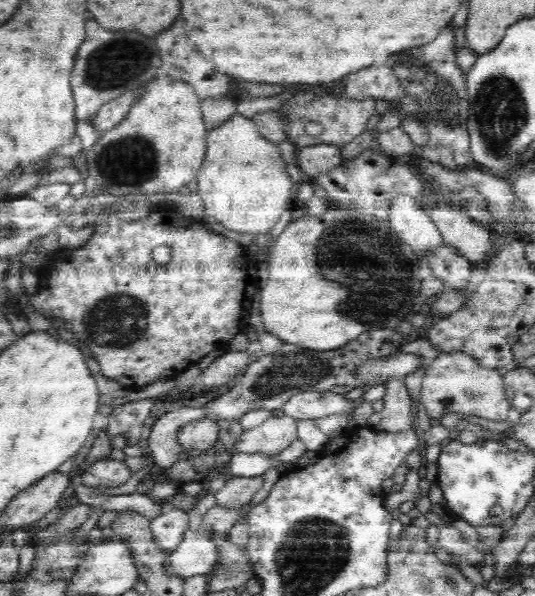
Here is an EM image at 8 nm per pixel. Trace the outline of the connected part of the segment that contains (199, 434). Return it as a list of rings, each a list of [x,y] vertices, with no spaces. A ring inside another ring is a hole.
[[[205,417],[182,426],[181,430],[178,430],[175,439],[184,448],[184,451],[188,449],[207,451],[213,449],[217,442],[217,434],[219,434],[217,421],[211,419],[211,417]]]

